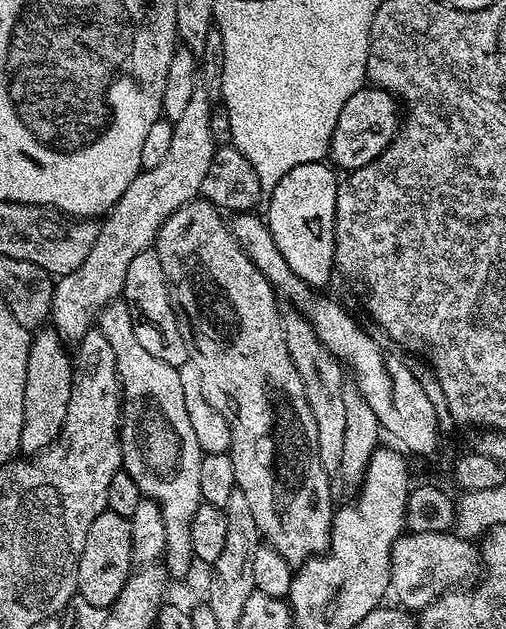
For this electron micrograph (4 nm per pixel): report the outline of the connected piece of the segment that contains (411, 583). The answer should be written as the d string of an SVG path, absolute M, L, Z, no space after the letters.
M408 530L392 543L390 592L393 597L396 595L395 603L400 608L423 610L427 604L432 604L445 592L475 581L481 568L479 547L473 541L456 535L455 531L414 533Z

